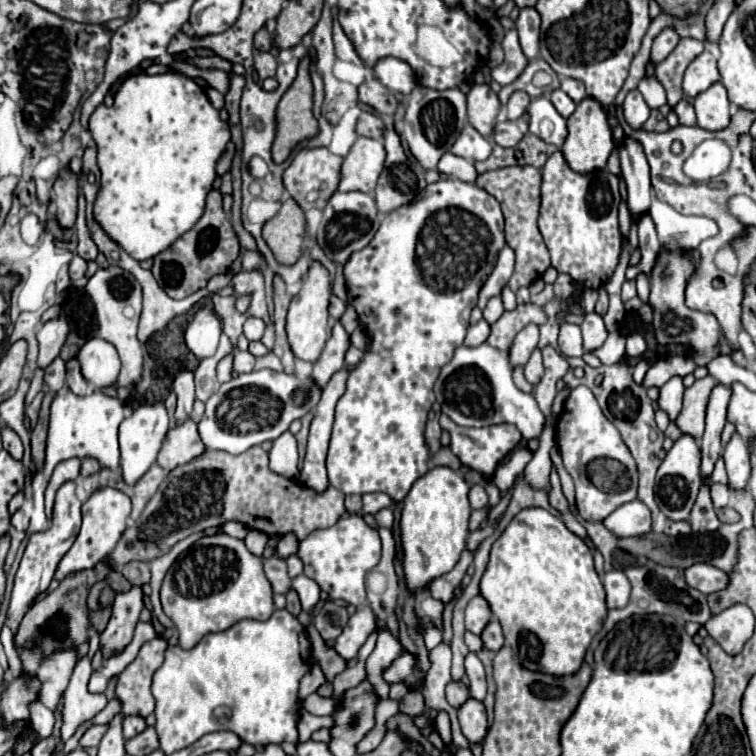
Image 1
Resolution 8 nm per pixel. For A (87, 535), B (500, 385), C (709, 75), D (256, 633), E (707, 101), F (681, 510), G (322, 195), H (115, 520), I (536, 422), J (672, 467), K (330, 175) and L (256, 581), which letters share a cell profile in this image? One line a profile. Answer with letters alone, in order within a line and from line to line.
A H
B I
C
D
E
F J
G K
L

